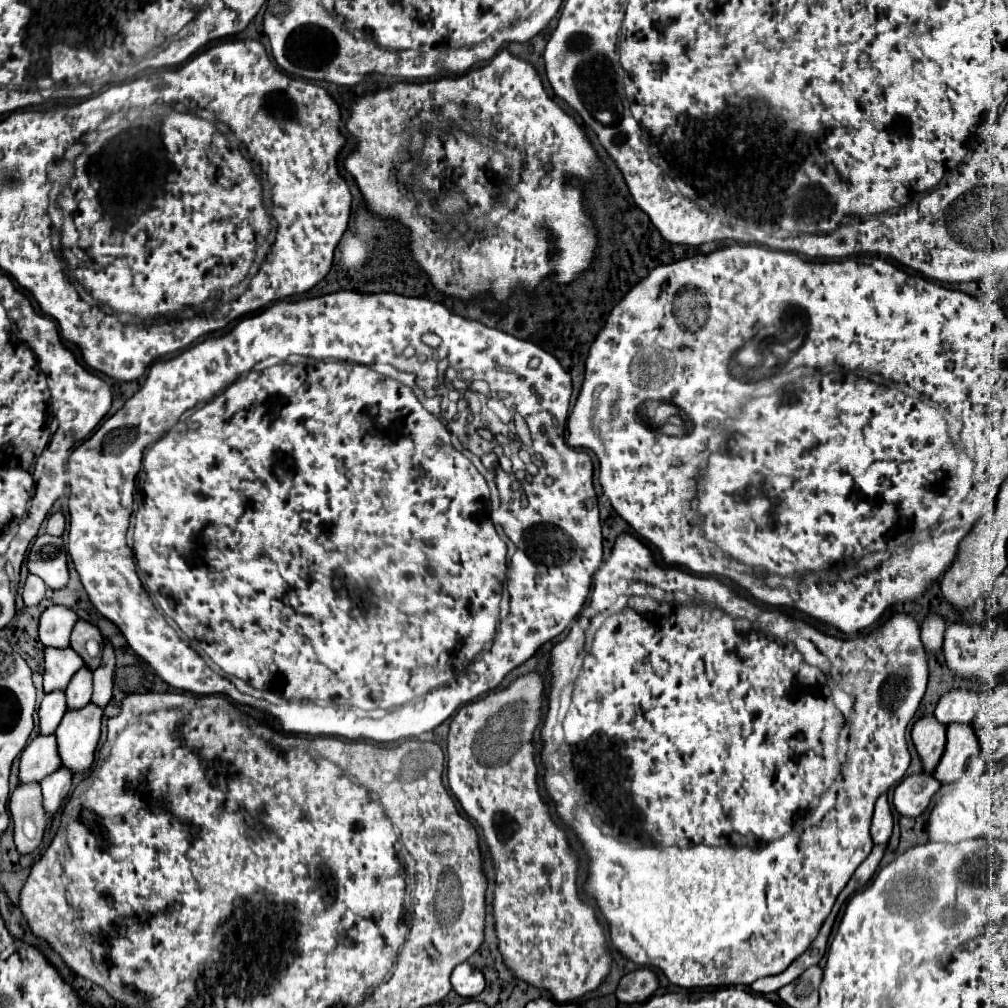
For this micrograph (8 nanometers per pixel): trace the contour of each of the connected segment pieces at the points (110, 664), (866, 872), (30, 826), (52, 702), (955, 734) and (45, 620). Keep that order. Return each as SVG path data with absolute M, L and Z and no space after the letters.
M106 642L102 650L102 664L100 668L94 670L94 694L92 694L92 704L106 708L110 698L112 698L112 674L114 674L116 658L114 658L114 648Z
M874 846L872 852L870 852L870 856L856 868L854 880L858 880L860 884L866 884L866 882L874 876L874 872L876 872L876 868L878 868L878 864L880 864L882 854L884 854L884 846Z
M20 784L10 798L10 814L14 822L14 842L18 852L30 854L40 846L46 828L40 786Z
M52 692L46 694L40 702L38 708L38 726L40 726L40 734L48 736L56 732L56 726L60 724L60 718L66 712L66 698L64 692Z
M950 724L946 730L946 750L932 774L940 784L958 782L968 772L970 758L980 754L978 734L972 726Z
M50 606L40 616L40 642L44 648L68 648L78 616L66 606Z

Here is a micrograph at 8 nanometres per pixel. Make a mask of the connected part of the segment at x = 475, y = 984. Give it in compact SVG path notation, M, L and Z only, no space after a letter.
M462 962L456 966L456 970L450 976L452 988L462 998L474 998L484 990L484 976L478 968L472 968L468 962Z

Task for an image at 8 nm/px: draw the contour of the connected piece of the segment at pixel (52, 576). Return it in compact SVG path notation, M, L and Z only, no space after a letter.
M50 534L38 536L30 546L26 566L52 590L60 590L68 584L68 560L62 538Z

